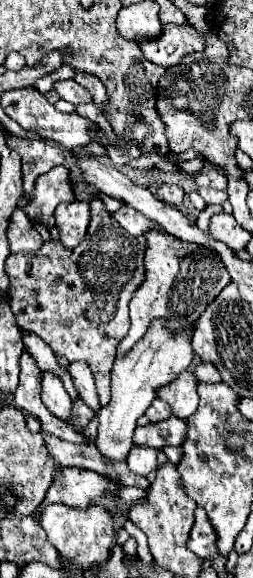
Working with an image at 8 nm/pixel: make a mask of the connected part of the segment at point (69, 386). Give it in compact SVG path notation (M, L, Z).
M29 333L29 335L23 337L23 345L29 349L29 353L33 353L35 361L37 361L37 365L41 365L41 369L45 369L45 371L53 371L55 375L59 375L59 379L63 381L65 391L67 391L69 397L75 401L79 395L77 395L75 387L73 387L73 381L71 381L69 373L57 363L57 357L53 357L51 347L49 347L47 343L43 343L43 341L41 341L37 335L33 335L33 333Z

